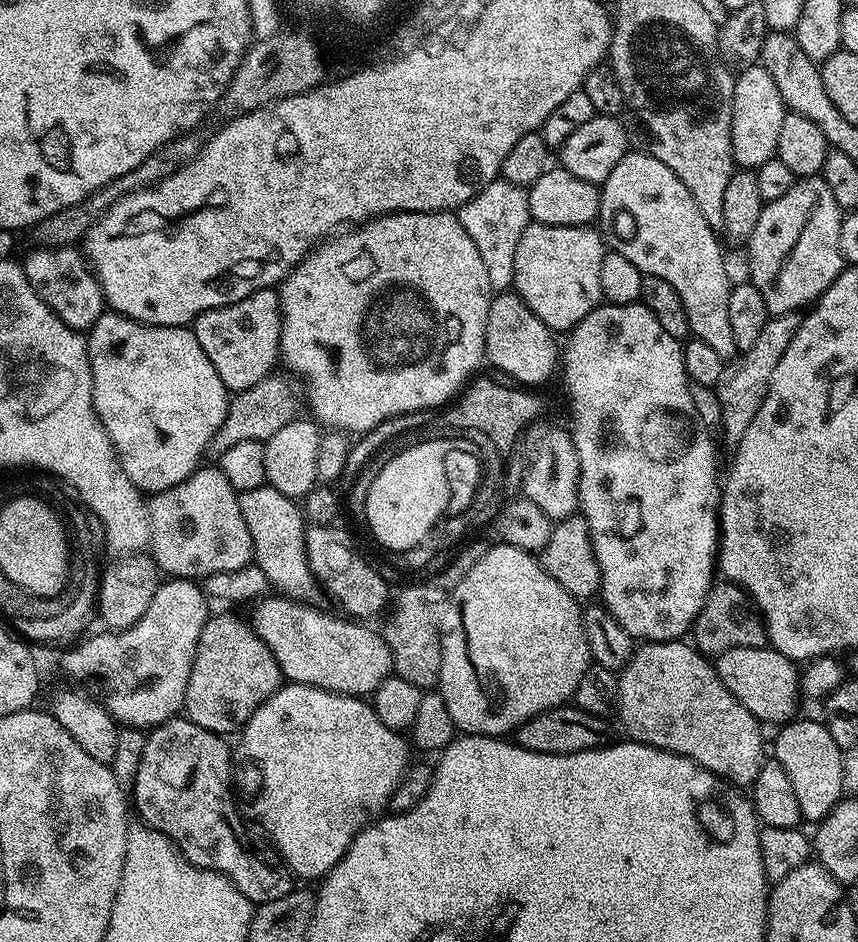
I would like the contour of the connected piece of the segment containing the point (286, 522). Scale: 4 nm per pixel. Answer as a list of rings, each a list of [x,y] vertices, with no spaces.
[[[266,482],[254,490],[239,493],[238,510],[242,510],[246,530],[250,530],[254,563],[262,570],[262,574],[266,574],[269,585],[289,600],[311,601],[311,596],[318,592],[318,585],[308,568],[304,545],[306,521],[301,505]]]

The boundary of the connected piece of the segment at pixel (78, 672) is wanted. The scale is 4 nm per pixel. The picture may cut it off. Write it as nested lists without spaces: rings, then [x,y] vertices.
[[[165,579],[156,589],[154,598],[150,598],[146,614],[142,614],[142,618],[138,618],[134,626],[121,628],[119,631],[104,630],[101,631],[101,636],[92,636],[89,640],[81,639],[72,646],[77,648],[72,648],[65,654],[64,672],[76,683],[73,685],[79,686],[98,701],[121,725],[141,730],[157,728],[173,719],[184,707],[186,682],[190,678],[202,626],[206,626],[210,615],[208,607],[210,601],[197,581]]]

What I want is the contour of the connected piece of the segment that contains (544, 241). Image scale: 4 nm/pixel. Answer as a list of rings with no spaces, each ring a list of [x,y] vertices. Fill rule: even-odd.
[[[533,222],[522,230],[522,238],[518,238],[512,279],[514,291],[553,333],[571,333],[578,322],[601,303],[600,271],[606,245],[594,229],[592,226],[575,228]]]

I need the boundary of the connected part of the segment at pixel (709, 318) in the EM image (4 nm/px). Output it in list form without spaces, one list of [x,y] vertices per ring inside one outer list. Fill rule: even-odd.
[[[629,150],[600,188],[599,223],[608,224],[619,216],[622,223],[632,224],[632,233],[614,244],[615,251],[630,258],[645,276],[670,282],[678,298],[682,298],[689,333],[718,350],[720,356],[735,357],[738,349],[729,313],[732,284],[724,265],[724,252],[716,241],[717,233],[702,218],[698,202],[682,186],[682,178],[646,150]]]

